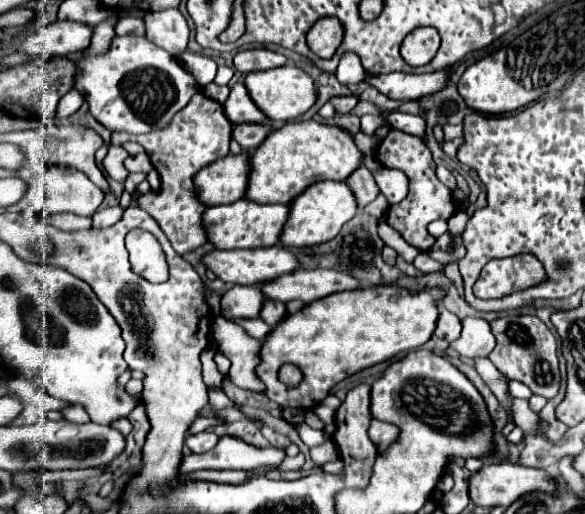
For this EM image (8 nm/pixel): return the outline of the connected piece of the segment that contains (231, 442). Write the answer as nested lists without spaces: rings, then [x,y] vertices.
[[[225,436],[219,444],[205,454],[183,456],[179,464],[181,474],[195,470],[253,470],[259,466],[279,466],[285,452],[277,448],[253,448],[237,438]]]

